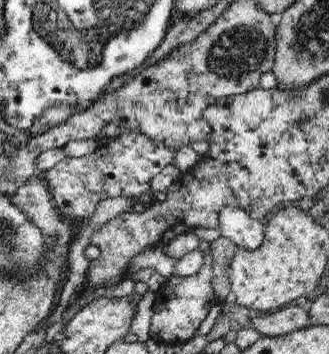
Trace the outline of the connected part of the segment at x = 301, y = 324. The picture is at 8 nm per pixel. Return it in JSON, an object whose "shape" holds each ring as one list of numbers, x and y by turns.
{"shape":[[283,307,282,311,268,317,253,319,253,327,262,337,280,336,293,330,311,326,309,312,301,307]]}

